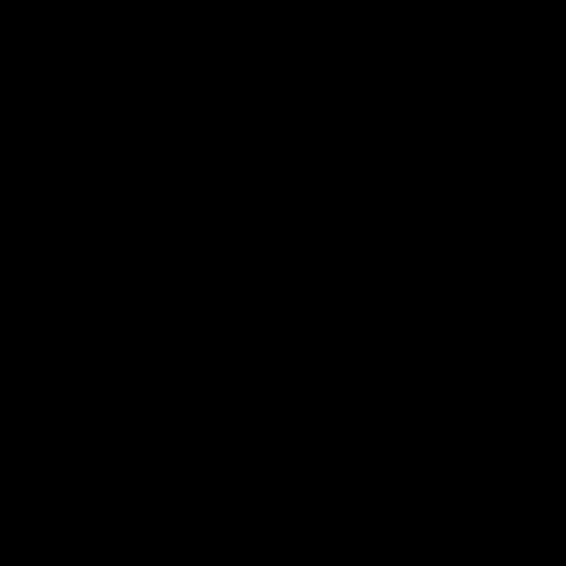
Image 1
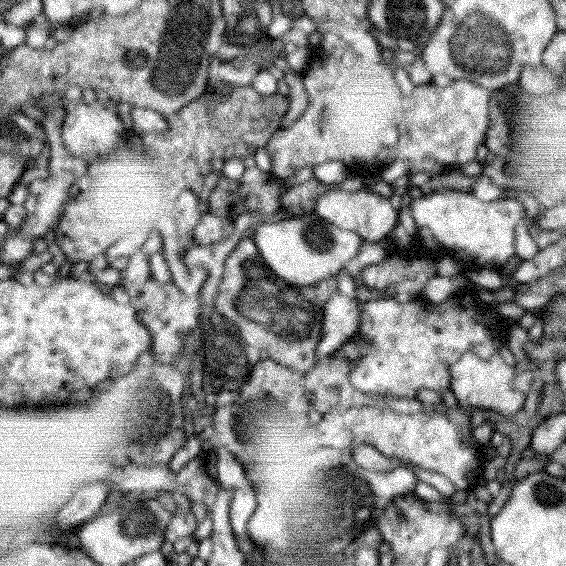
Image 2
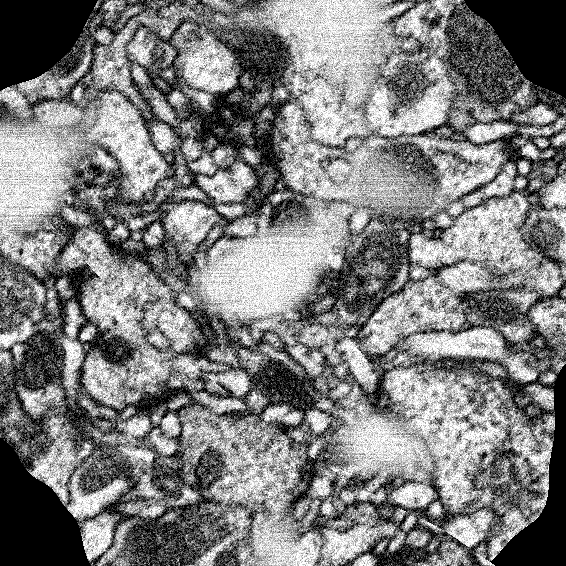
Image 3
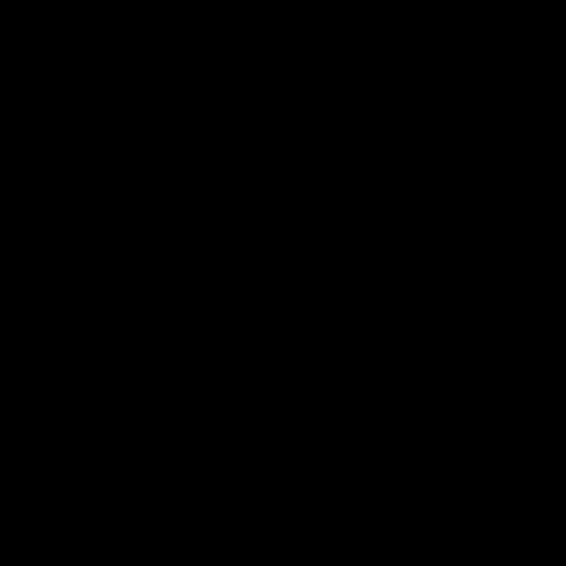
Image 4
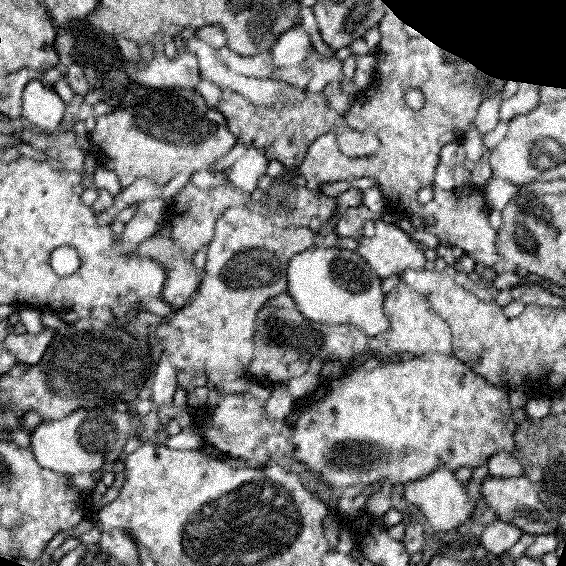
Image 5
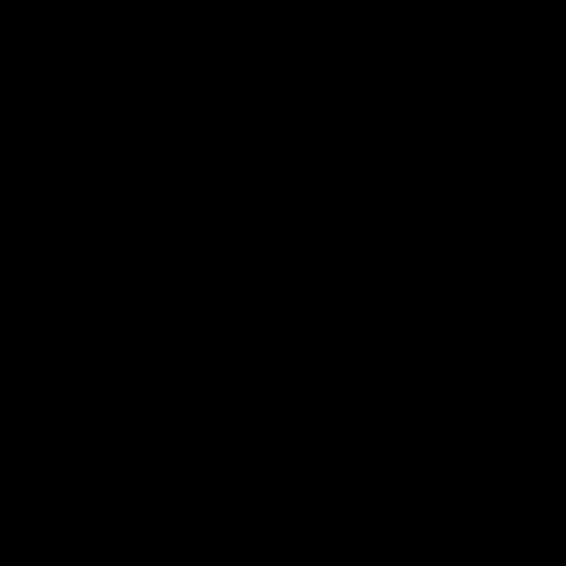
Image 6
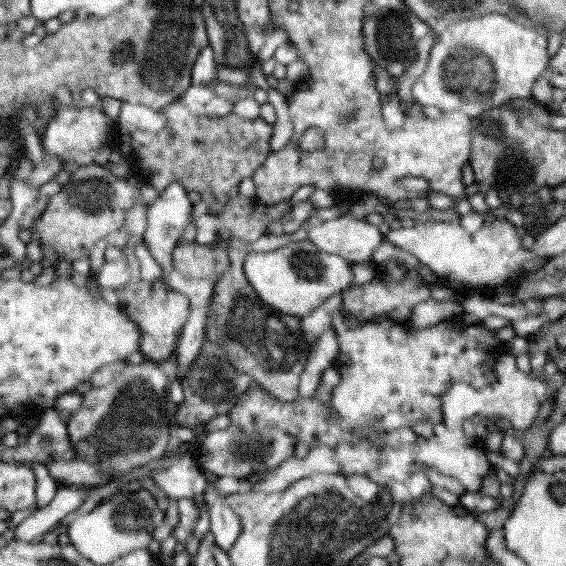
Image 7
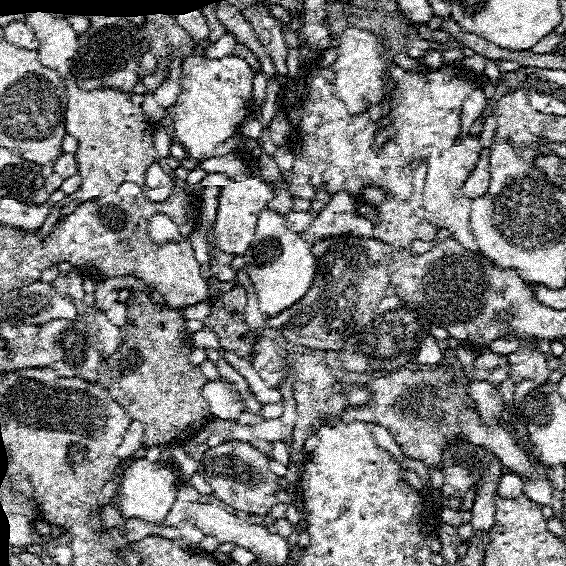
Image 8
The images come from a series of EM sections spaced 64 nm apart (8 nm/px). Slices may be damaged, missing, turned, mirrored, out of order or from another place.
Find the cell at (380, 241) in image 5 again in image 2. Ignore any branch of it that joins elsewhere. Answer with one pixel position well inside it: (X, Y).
(370, 216)

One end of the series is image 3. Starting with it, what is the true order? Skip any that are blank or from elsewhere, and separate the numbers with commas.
3, 8, 2, 7, 5

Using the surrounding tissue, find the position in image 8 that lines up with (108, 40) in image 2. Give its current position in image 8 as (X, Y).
(57, 482)

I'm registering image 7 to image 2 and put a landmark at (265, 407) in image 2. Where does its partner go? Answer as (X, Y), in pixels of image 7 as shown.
(253, 435)

